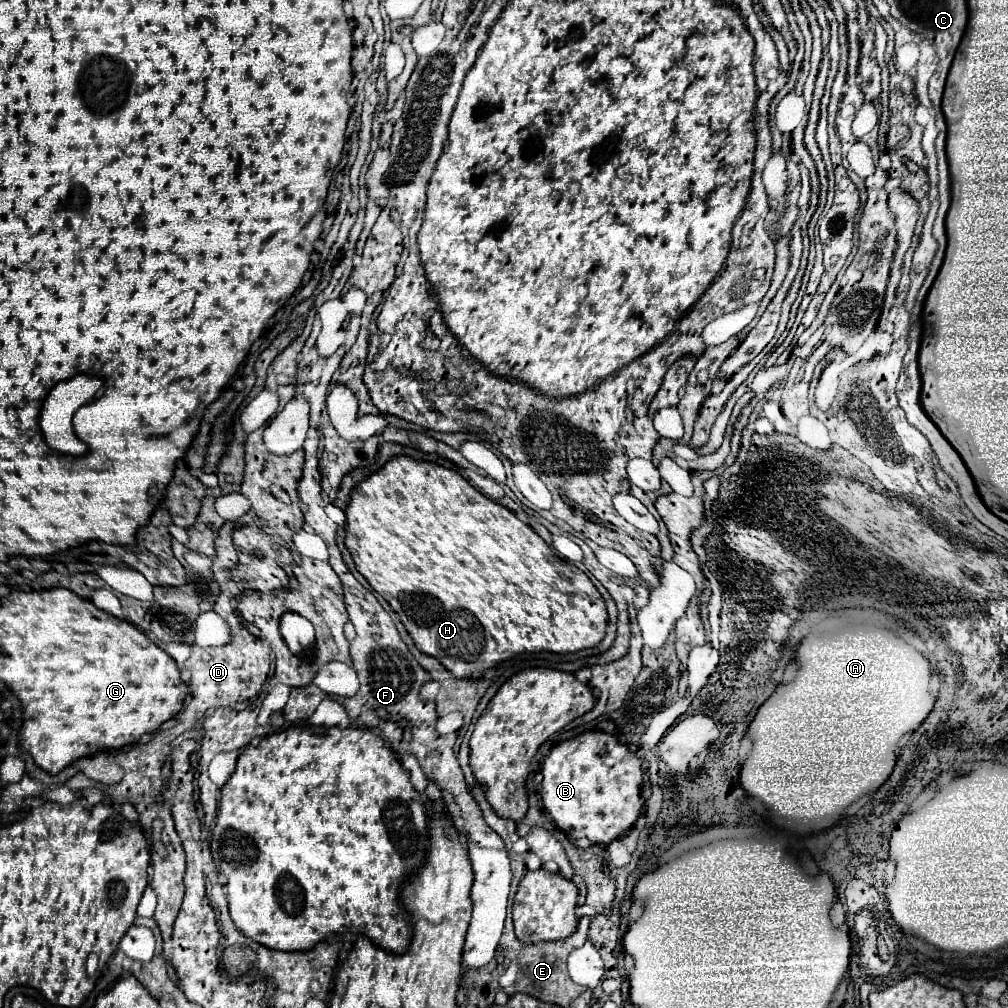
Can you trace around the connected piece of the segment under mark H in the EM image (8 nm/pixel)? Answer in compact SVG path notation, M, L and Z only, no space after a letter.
M394 456L388 460L378 472L370 474L366 480L358 482L356 488L350 494L350 502L346 506L346 548L356 564L356 570L368 580L368 584L392 606L392 610L400 616L402 624L406 626L408 634L412 636L416 648L424 654L436 656L456 678L470 678L478 672L484 672L488 668L498 666L500 662L512 658L514 654L522 652L578 652L584 648L596 646L604 634L606 634L606 604L596 590L596 586L590 582L590 578L576 568L574 564L568 564L560 556L554 554L554 550L520 518L516 518L508 508L496 504L488 496L484 496L480 490L476 490L468 480L464 480L458 472L446 470L432 462L414 460L410 456Z

